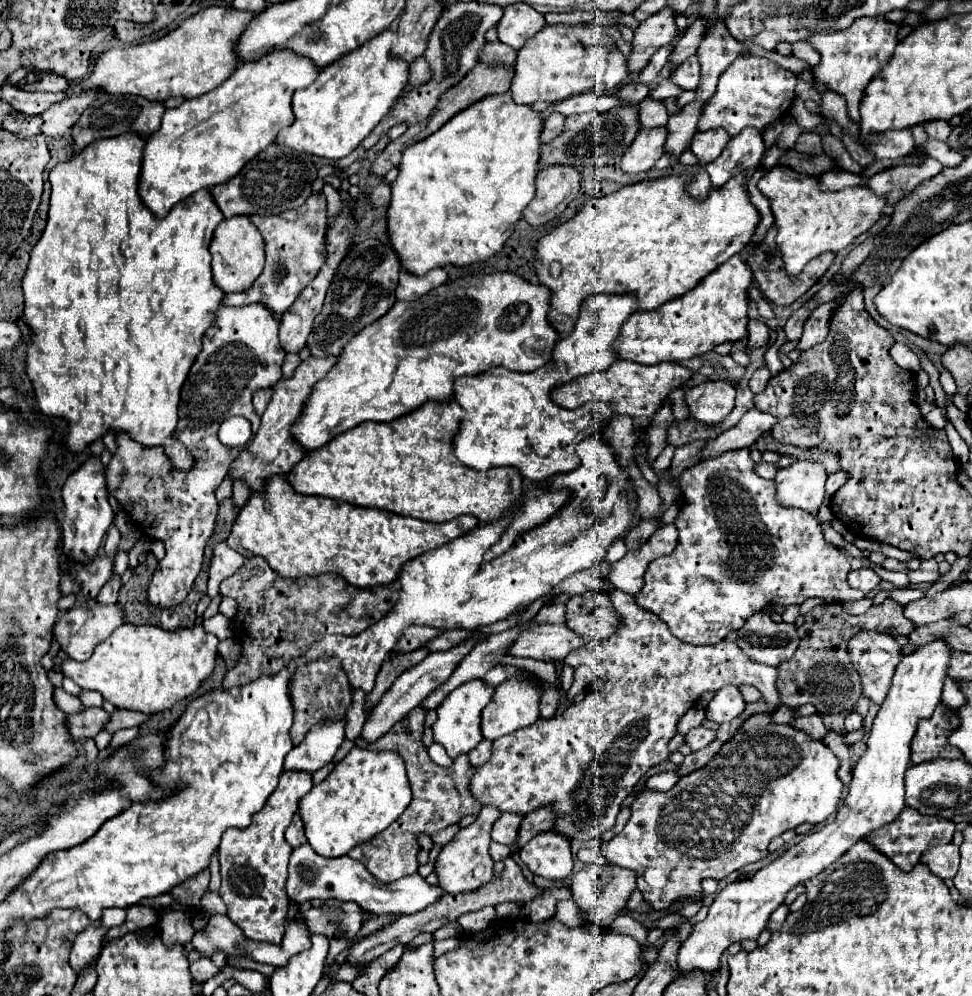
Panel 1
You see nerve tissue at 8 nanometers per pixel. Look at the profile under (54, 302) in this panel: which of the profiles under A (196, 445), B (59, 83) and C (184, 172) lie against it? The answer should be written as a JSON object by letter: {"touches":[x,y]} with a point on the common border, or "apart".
{"A":{"touches":[177,414]},"B":"apart","C":{"touches":[144,204]}}

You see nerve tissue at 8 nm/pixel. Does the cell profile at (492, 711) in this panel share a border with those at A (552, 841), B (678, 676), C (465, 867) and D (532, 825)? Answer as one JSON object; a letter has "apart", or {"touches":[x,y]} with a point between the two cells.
{"A":"apart","B":{"touches":[516,730]},"C":"apart","D":"apart"}

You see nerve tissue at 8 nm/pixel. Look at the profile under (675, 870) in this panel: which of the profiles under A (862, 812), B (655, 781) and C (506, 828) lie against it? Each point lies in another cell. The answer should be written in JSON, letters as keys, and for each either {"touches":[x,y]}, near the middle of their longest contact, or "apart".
{"A":{"touches":[829,819]},"B":{"touches":[664,791]},"C":"apart"}

